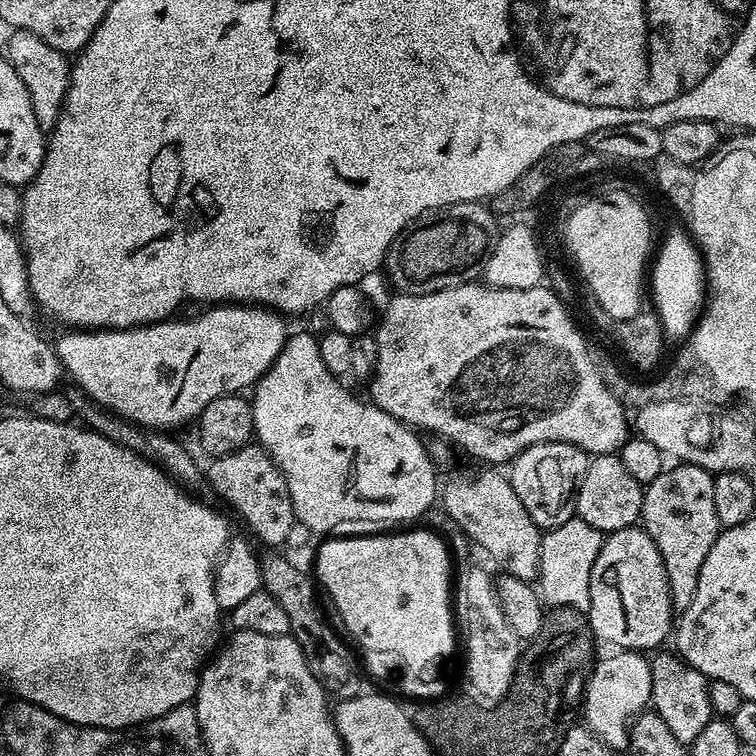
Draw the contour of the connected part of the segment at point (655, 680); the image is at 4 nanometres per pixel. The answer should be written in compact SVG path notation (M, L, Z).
M670 652L670 654L657 653L651 659L651 705L653 711L666 722L674 738L685 746L690 746L705 729L713 717L712 703L709 700L709 680L700 671L694 670L683 659Z

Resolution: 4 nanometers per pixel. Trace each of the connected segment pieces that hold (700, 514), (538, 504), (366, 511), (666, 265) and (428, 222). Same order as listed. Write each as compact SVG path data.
M676 462L665 467L664 472L658 474L658 478L654 478L654 482L646 485L644 490L644 505L640 511L642 527L650 534L654 546L658 546L658 554L662 554L666 578L670 582L672 607L677 613L684 612L686 606L690 606L690 602L694 599L694 594L698 594L698 574L702 574L702 562L706 562L706 554L710 554L710 546L714 546L722 530L718 514L714 510L715 481L715 475L702 470L702 466Z
M542 442L522 450L510 462L510 479L514 494L526 506L526 514L539 528L547 530L562 526L576 516L576 492L588 469L589 453L566 442Z
M293 331L278 358L274 358L274 366L266 370L250 396L255 439L268 451L286 478L297 521L305 524L312 534L332 534L343 524L404 526L419 521L416 519L438 500L436 468L429 451L409 425L386 414L386 410L374 402L363 404L350 389L340 384L343 383L322 363L317 337L308 332Z
M678 224L669 230L660 250L659 248L657 249L656 255L650 270L650 296L652 292L652 300L654 302L652 306L663 327L665 337L669 341L678 340L677 342L682 342L695 329L700 313L703 312L703 307L706 303L706 269L703 257L695 239L690 236L685 227Z
M461 202L426 212L414 223L407 224L398 238L394 238L386 257L386 272L388 268L395 291L421 296L479 281L496 244L498 227L495 219L491 207L480 202Z

